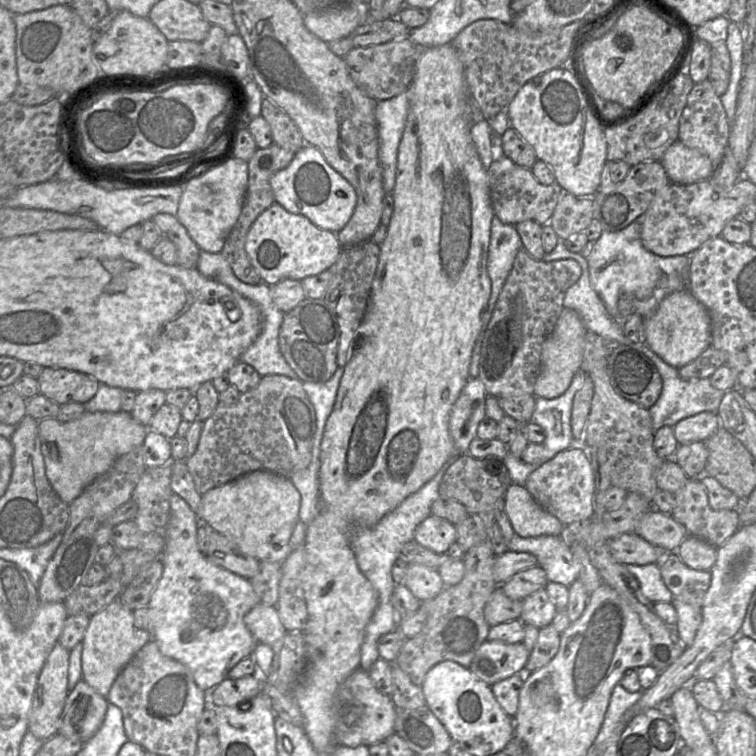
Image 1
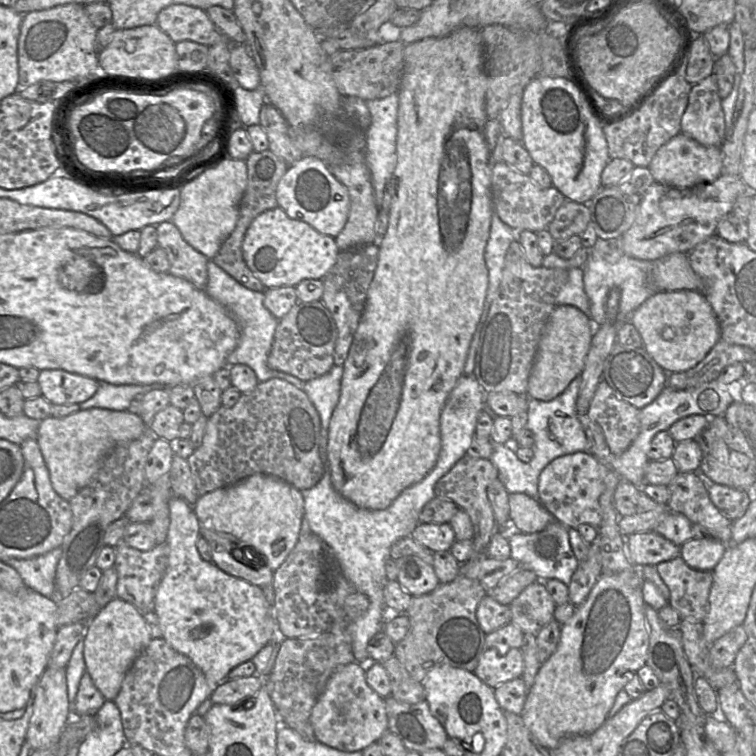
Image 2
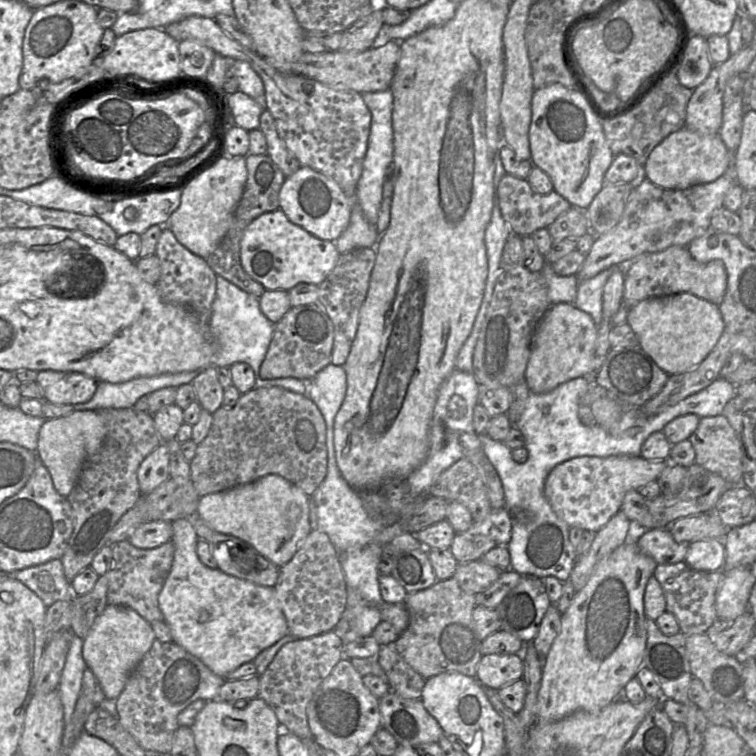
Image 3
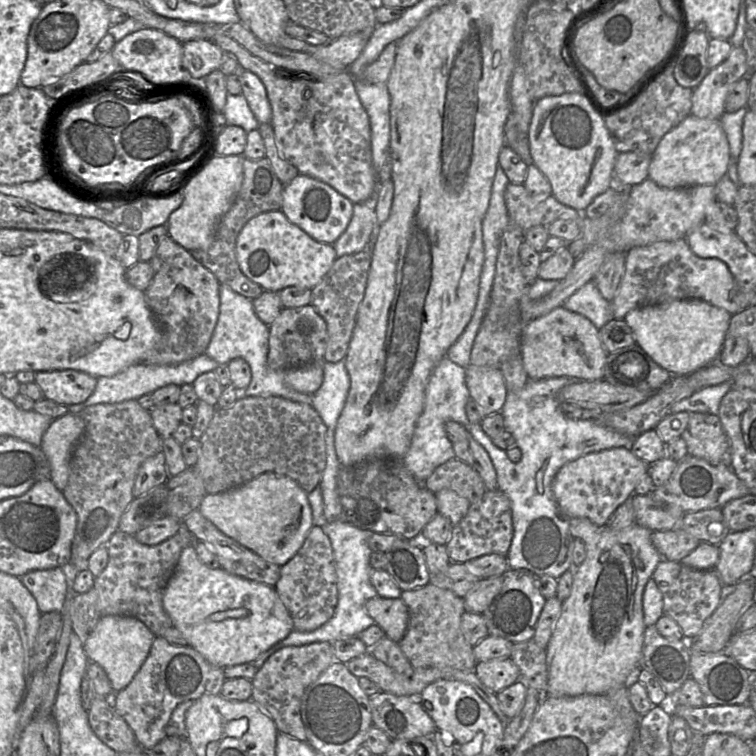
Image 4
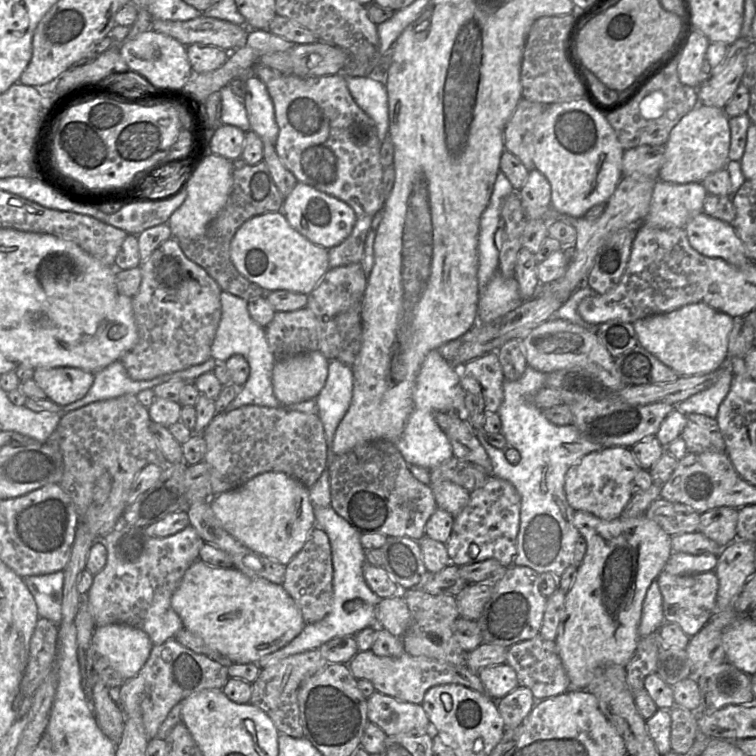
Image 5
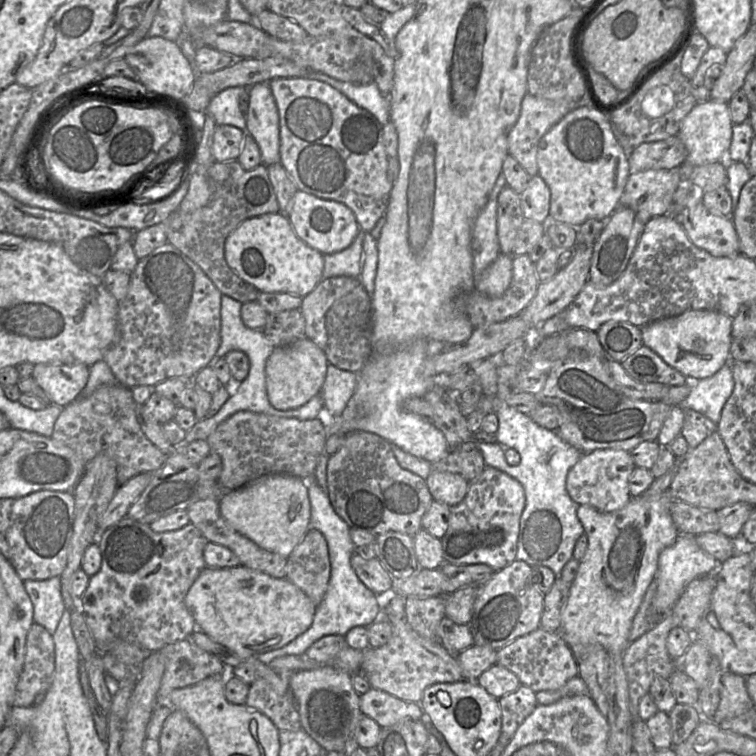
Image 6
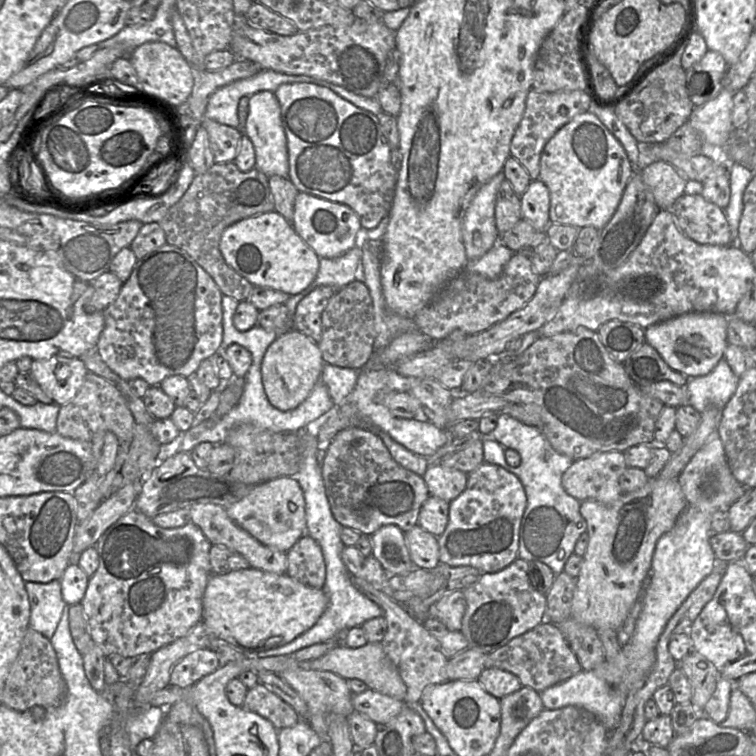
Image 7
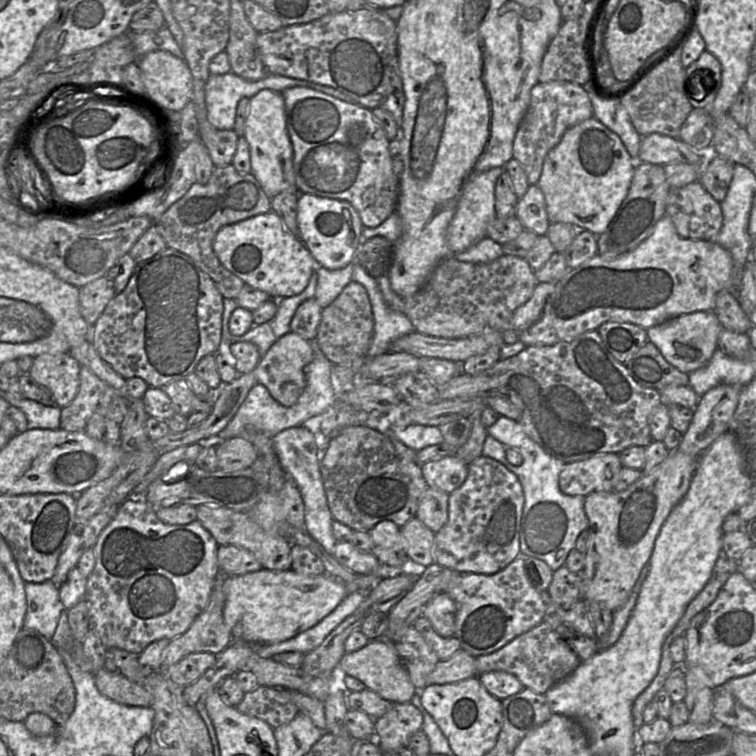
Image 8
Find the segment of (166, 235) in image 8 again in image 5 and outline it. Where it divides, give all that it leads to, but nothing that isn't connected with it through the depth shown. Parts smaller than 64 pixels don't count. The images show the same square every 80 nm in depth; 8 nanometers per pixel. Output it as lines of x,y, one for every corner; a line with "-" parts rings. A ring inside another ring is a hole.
243,159
233,162
233,185
224,208
210,222
205,233
196,239
176,239
183,253
201,266
220,286
246,301
263,296
265,291
259,285
245,278
233,265
230,258
230,243
238,228
250,218
272,211
282,211
284,198
279,192
264,160
249,165

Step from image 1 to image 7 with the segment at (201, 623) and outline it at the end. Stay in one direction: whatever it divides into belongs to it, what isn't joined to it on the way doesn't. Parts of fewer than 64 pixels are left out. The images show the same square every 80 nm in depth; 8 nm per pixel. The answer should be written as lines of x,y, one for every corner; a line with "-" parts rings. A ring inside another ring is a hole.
256,568
212,574
203,594
202,620
212,635
249,653
283,646
309,630
320,618
328,604
323,589
306,586
286,573
275,574

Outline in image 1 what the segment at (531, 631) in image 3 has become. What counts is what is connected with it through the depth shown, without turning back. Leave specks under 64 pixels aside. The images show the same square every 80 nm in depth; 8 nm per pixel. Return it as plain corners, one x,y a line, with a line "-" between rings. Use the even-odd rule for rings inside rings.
541,588
522,600
520,620
537,629
551,625
557,608
545,588

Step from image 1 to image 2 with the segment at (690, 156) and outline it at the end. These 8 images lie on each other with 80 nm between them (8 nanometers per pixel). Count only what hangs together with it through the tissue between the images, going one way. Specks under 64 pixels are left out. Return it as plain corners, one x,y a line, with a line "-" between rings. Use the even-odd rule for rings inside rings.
680,132
661,146
648,166
658,184
674,188
692,188
716,180
722,174
721,146
704,146

